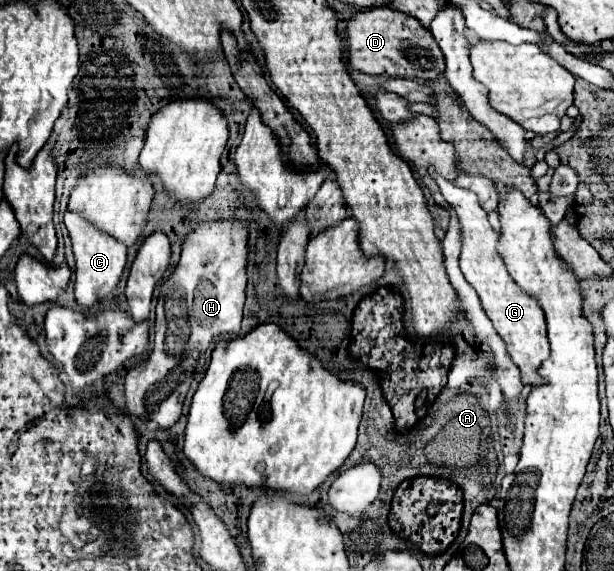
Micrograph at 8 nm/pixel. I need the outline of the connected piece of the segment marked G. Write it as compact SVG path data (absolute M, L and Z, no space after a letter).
M431 169L431 177L439 185L445 201L449 203L449 211L457 215L459 227L461 227L461 257L459 257L459 267L467 279L467 283L477 291L483 311L491 319L493 327L501 335L501 339L507 343L507 351L513 359L513 363L521 369L521 379L527 385L537 385L541 377L537 375L539 365L543 359L549 357L549 341L547 341L547 331L545 331L545 317L537 301L529 297L515 281L509 277L509 271L505 267L503 257L497 251L499 245L499 233L493 231L493 227L487 221L485 209L479 205L477 197L473 191L461 189L453 185L453 181L447 181L443 175L435 173Z

